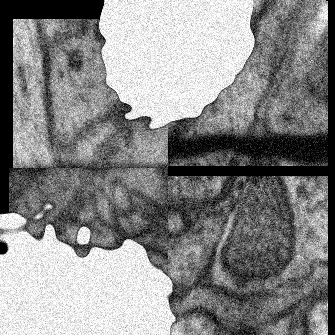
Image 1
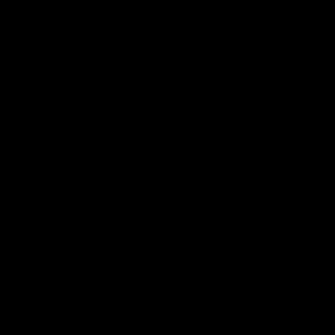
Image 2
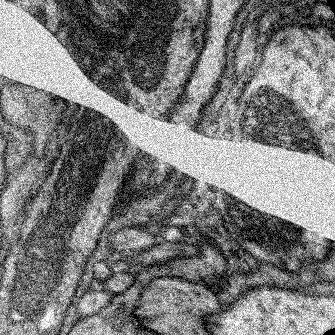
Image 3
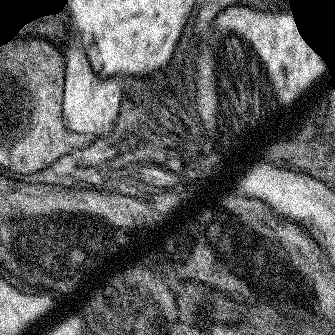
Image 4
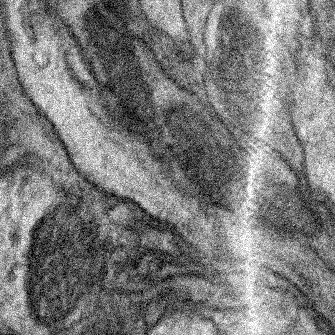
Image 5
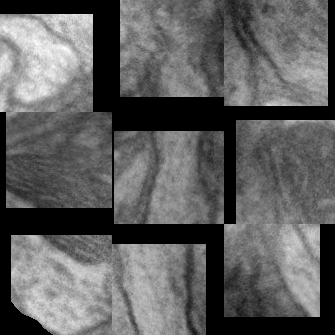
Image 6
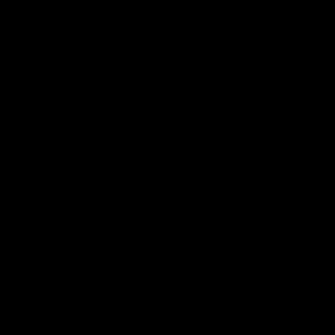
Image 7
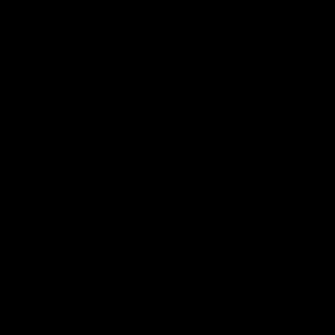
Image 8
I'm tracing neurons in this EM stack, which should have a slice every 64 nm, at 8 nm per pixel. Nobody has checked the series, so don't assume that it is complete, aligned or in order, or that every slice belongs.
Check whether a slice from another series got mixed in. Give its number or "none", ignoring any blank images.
none

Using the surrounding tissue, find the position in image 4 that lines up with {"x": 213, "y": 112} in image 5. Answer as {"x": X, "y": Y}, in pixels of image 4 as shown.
{"x": 158, "y": 269}

